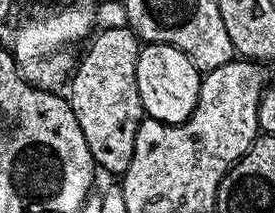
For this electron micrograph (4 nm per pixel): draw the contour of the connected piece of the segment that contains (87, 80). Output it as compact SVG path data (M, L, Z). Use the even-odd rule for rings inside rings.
M121 26L110 27L102 32L99 30L89 40L90 48L83 59L77 60L68 83L70 108L72 113L76 113L76 121L80 121L80 129L84 129L84 141L88 141L95 164L101 170L103 167L111 171L114 177L122 176L128 165L132 165L136 133L144 118L136 85L140 40L129 26Z

